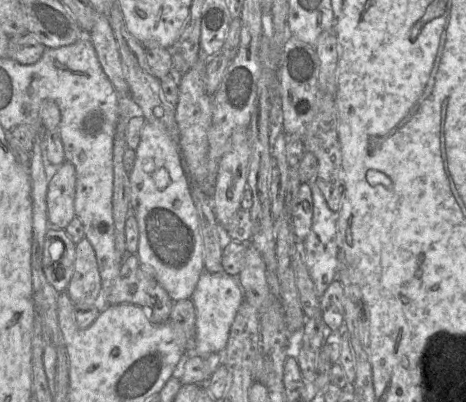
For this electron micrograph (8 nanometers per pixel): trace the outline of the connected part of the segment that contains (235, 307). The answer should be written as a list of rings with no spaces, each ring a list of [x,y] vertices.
[[[204,270],[191,297],[196,311],[196,335],[192,352],[201,357],[212,353],[223,354],[236,314],[244,301],[243,291],[236,277],[225,272],[209,273]]]

